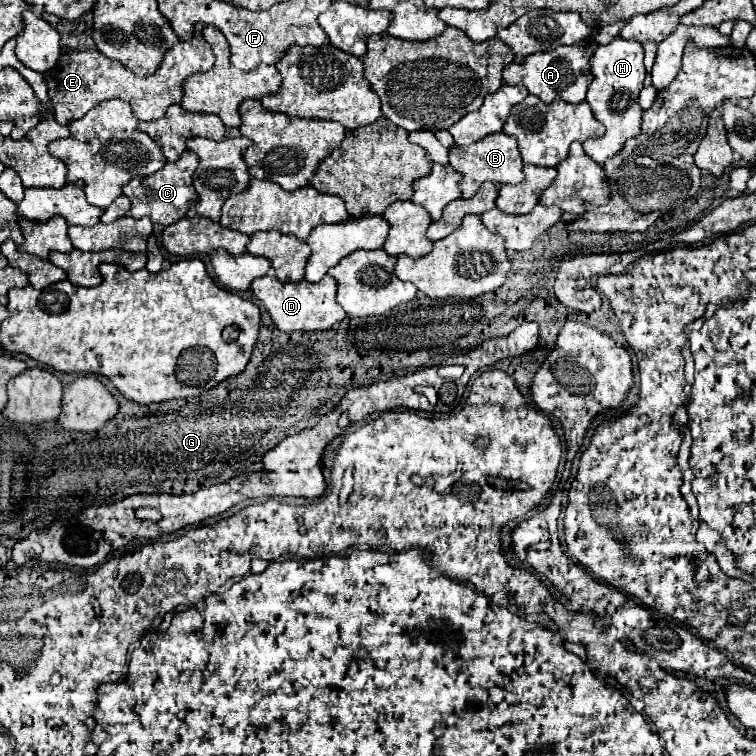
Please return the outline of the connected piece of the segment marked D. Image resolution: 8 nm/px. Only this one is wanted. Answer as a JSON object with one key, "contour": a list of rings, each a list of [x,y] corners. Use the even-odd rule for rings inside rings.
{"contour":[[[329,274],[323,276],[323,280],[319,282],[279,282],[273,276],[261,276],[255,278],[251,282],[251,292],[261,300],[261,304],[267,308],[273,324],[281,330],[281,332],[309,332],[309,330],[325,330],[331,328],[335,322],[343,320],[347,314],[345,310],[335,302],[335,278],[331,278]]]}

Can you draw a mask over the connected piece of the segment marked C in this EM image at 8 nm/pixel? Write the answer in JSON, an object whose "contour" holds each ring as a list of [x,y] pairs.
{"contour":[[[185,150],[183,156],[179,156],[177,162],[173,162],[173,164],[167,162],[161,170],[153,172],[151,176],[137,176],[129,184],[125,184],[123,186],[123,194],[131,200],[129,216],[133,216],[133,218],[149,216],[151,222],[157,222],[161,226],[175,224],[177,220],[187,216],[189,210],[191,210],[191,204],[197,198],[193,184],[189,188],[189,182],[193,178],[195,168],[197,168],[197,154],[195,152],[189,154],[189,150]]]}

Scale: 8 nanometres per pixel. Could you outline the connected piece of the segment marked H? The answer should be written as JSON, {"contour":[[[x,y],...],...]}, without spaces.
{"contour":[[[615,38],[605,46],[599,46],[591,58],[591,72],[593,82],[587,90],[587,102],[595,114],[595,118],[605,126],[605,136],[599,140],[585,140],[585,152],[599,164],[607,158],[615,156],[623,144],[641,132],[641,106],[637,102],[639,92],[645,80],[645,66],[643,66],[643,46],[639,42],[629,42],[623,38]]]}

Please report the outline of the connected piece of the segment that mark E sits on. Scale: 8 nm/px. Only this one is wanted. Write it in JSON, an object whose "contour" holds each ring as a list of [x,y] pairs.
{"contour":[[[203,24],[195,26],[193,38],[191,40],[179,40],[171,52],[163,58],[163,64],[155,70],[151,76],[137,76],[129,72],[125,66],[119,62],[109,60],[103,56],[99,50],[71,50],[67,54],[61,54],[59,64],[45,74],[47,86],[49,86],[49,110],[55,122],[59,124],[69,124],[73,120],[79,120],[85,116],[95,104],[109,100],[109,98],[119,98],[131,104],[131,112],[137,120],[157,120],[165,114],[165,110],[171,104],[177,104],[181,100],[181,86],[185,78],[189,78],[195,72],[205,72],[213,66],[215,58],[211,52],[211,46],[203,40]]]}

